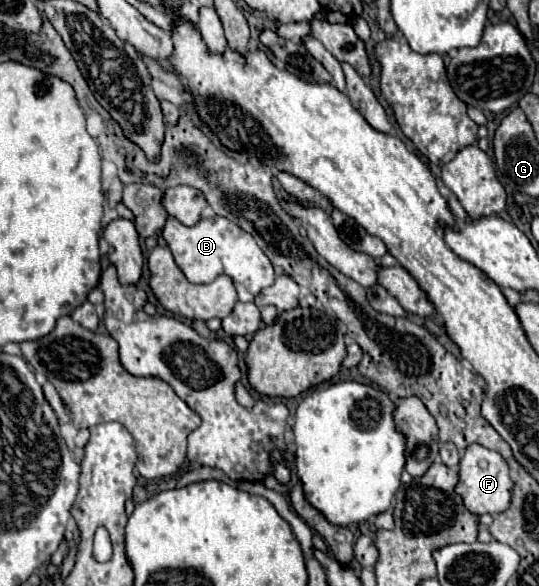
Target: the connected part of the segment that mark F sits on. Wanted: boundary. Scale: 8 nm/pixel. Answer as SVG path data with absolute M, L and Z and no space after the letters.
M473 444L467 448L465 456L461 458L461 470L459 470L459 482L455 486L455 492L463 498L463 504L471 514L499 514L509 508L509 498L513 490L513 482L509 478L509 466L501 458L499 452L489 450L481 444Z

